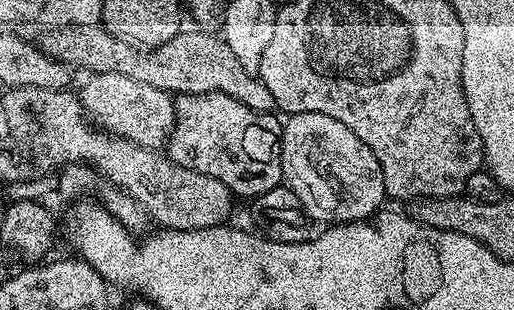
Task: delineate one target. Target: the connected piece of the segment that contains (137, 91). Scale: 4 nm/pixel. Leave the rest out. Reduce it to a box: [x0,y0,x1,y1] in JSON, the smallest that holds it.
[79,73,177,151]

